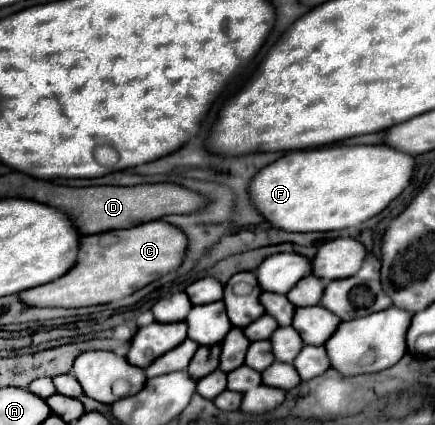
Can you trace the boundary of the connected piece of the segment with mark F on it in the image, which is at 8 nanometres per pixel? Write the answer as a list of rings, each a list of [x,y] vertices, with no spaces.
[[[384,145],[292,151],[256,173],[248,193],[260,215],[282,231],[338,231],[378,215],[410,183],[414,157]]]

